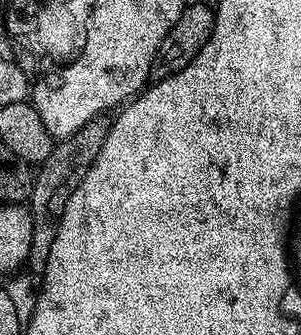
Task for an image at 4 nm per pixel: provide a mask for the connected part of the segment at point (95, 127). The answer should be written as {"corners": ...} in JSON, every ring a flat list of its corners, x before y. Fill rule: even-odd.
{"corners":[[109,116,96,117,84,127,80,127,80,131,76,131,70,137,61,138,48,155,48,159,41,162,39,169,42,170,34,173,34,186,28,202,30,215,34,220,29,267,42,271,50,262,52,243,56,239,56,231,60,227,64,207,68,203,68,199,72,199,72,191,76,191,76,187,80,187,84,175,88,175,92,163,96,163,96,155,100,155,100,147,104,147,104,139,110,130,110,122]]}

